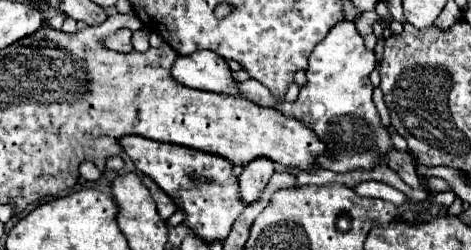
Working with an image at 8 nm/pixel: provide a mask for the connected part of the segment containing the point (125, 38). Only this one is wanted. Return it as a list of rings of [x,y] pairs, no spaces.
[[[120,28],[114,34],[110,34],[104,42],[106,48],[116,50],[116,52],[132,52],[132,30]]]

